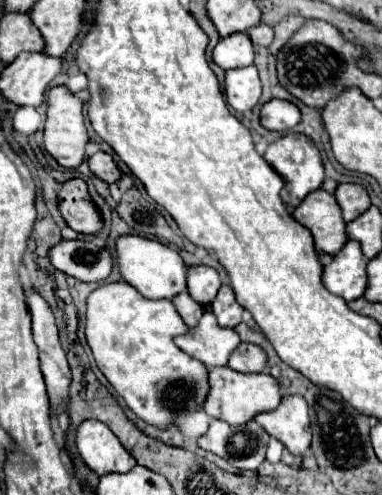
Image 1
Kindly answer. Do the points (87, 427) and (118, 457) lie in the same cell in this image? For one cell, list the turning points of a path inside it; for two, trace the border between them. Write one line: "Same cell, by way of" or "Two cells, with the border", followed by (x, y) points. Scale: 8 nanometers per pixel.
Same cell, by way of (113, 454)

